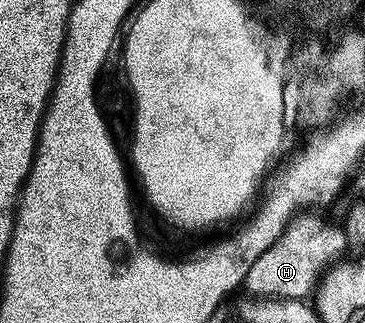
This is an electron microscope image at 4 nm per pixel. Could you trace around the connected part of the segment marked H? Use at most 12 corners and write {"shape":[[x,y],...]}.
{"shape":[[320,219],[291,222],[258,257],[249,296],[308,301],[346,247]]}

